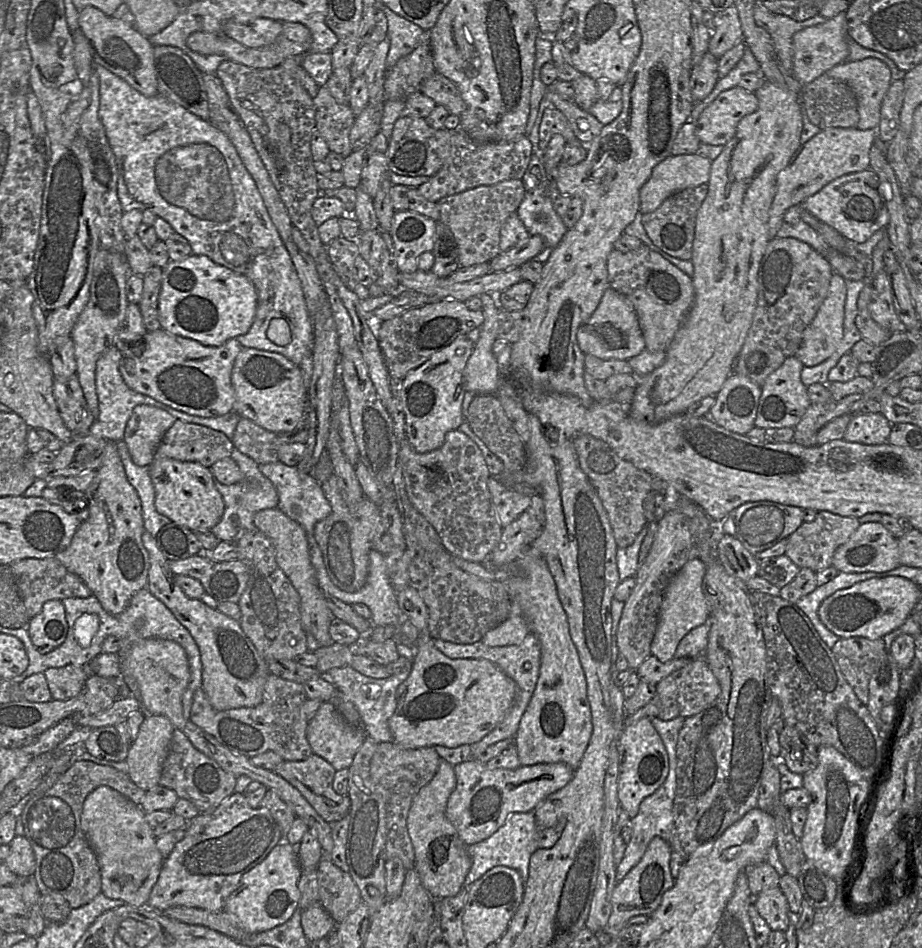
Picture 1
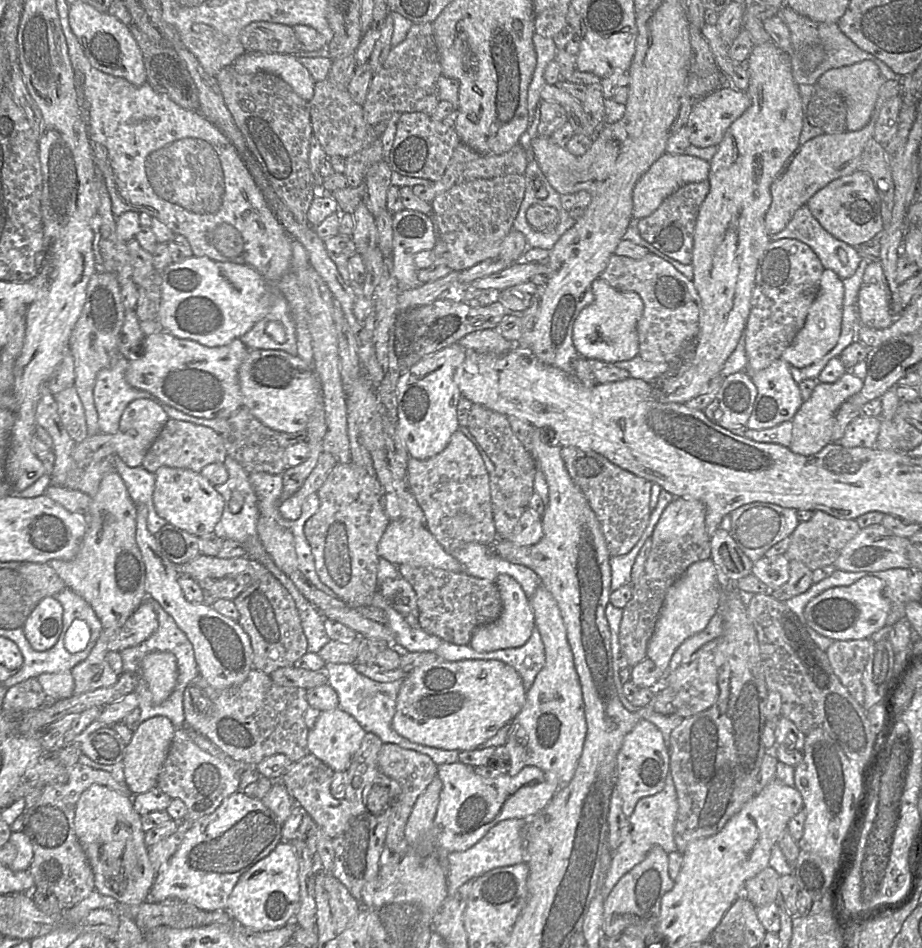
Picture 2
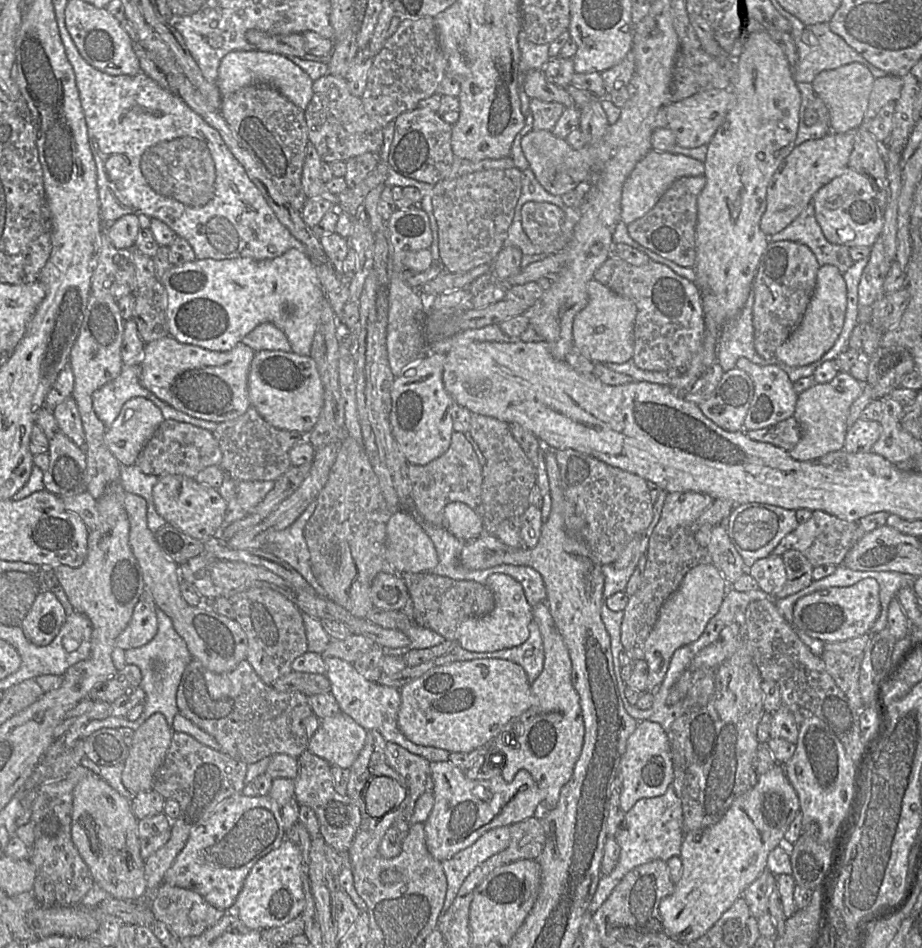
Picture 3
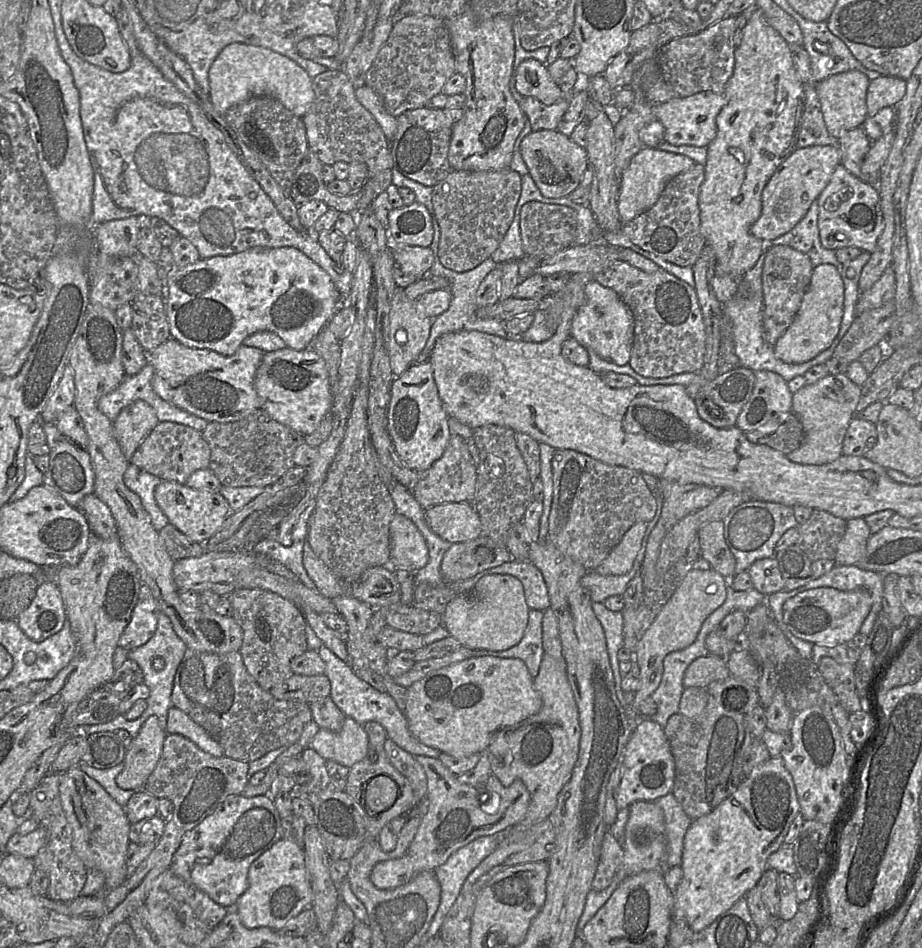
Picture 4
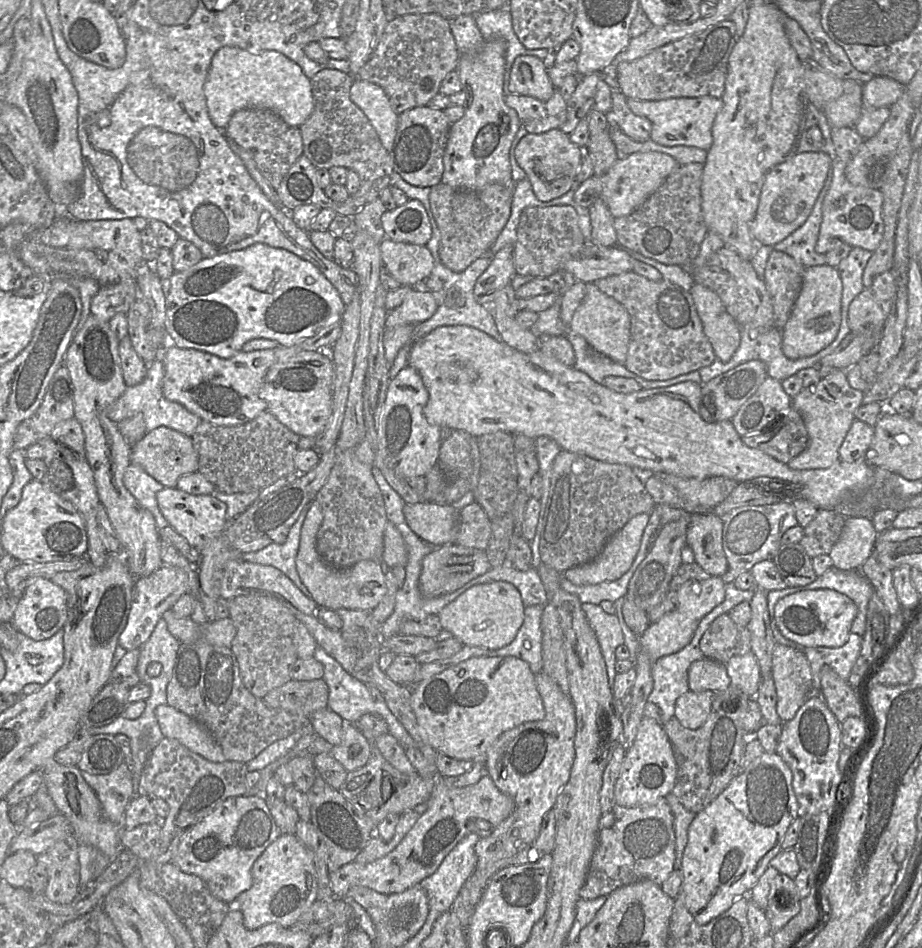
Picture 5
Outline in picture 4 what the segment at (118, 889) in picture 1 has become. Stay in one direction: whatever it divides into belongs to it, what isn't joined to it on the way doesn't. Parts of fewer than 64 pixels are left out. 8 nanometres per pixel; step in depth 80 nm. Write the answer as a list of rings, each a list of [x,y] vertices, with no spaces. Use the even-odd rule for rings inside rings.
[[[78,766],[60,774],[59,793],[63,811],[72,828],[72,847],[75,853],[88,870],[98,870],[104,874],[107,890],[118,887],[128,877],[126,854],[130,844],[131,823],[125,808]]]

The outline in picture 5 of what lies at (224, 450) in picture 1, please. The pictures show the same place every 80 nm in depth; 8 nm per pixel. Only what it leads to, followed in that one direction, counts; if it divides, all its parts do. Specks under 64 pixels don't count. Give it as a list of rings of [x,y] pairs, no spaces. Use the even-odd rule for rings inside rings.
[[[160,426],[132,445],[131,463],[141,466],[146,473],[164,487],[176,487],[178,479],[198,470],[198,454],[194,449],[191,436],[186,436],[171,428]]]

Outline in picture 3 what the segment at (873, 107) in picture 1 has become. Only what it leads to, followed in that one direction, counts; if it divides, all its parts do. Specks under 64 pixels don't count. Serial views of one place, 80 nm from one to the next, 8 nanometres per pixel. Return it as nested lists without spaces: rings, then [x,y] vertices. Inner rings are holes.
[[[850,63],[834,70],[822,71],[815,77],[811,84],[817,97],[824,102],[829,111],[830,133],[845,133],[863,123],[874,80],[869,69],[860,63]]]

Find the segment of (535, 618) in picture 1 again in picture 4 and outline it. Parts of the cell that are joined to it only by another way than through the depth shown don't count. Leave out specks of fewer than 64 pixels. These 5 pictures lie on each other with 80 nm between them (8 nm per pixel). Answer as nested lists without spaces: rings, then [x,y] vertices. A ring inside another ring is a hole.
[[[543,655],[538,675],[534,678],[534,688],[540,694],[543,706],[539,713],[501,730],[487,748],[493,775],[504,787],[520,779],[530,794],[530,804],[524,818],[516,825],[532,826],[550,816],[557,805],[557,799],[564,785],[570,780],[578,759],[581,727],[579,713],[573,691],[568,681],[564,657],[554,659]]]

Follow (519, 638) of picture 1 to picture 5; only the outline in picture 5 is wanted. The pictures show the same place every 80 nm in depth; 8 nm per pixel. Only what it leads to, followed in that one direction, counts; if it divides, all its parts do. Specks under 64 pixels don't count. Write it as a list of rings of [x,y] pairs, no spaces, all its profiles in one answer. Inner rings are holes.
[[[506,581],[477,584],[446,605],[438,614],[442,628],[451,632],[463,645],[496,650],[510,644],[524,621],[519,590]]]

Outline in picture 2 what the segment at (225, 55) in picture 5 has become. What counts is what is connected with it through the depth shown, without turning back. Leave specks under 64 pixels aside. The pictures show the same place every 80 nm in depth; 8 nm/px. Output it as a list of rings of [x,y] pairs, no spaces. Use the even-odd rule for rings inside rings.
[[[246,52],[237,57],[232,66],[241,74],[274,74],[284,80],[299,97],[309,102],[314,94],[315,81],[297,58],[298,55],[294,54]]]

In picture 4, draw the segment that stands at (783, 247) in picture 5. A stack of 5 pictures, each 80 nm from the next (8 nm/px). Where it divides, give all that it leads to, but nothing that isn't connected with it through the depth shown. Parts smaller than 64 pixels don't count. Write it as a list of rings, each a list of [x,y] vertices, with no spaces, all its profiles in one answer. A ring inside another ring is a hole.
[[[815,199],[804,217],[789,232],[774,240],[762,240],[763,250],[765,247],[786,245],[806,254],[814,267],[820,264],[832,264],[840,272],[843,264],[837,260],[835,250],[826,249],[821,244],[818,214],[819,206]]]

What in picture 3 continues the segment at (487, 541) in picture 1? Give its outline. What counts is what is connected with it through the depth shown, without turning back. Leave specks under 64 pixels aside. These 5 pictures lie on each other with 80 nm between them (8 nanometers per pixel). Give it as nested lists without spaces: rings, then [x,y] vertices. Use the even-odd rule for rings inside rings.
[[[453,431],[448,450],[426,465],[408,465],[412,487],[414,510],[421,519],[436,527],[444,527],[444,507],[452,502],[462,502],[478,513],[481,505],[482,466],[467,440],[461,432]]]

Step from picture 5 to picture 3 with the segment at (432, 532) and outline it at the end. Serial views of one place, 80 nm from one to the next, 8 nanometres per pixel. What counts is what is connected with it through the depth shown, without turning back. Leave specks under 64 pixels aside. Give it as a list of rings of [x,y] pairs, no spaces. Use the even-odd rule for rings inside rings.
[[[462,502],[447,504],[443,510],[444,527],[456,538],[474,540],[484,534],[484,525],[476,511]]]

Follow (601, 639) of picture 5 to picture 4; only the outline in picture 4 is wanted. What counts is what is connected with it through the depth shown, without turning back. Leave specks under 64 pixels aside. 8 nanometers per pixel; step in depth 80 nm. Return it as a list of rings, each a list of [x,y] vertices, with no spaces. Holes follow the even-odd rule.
[[[593,602],[592,609],[604,630],[615,686],[621,686],[622,676],[617,653],[624,646],[622,611],[613,612],[602,602]]]

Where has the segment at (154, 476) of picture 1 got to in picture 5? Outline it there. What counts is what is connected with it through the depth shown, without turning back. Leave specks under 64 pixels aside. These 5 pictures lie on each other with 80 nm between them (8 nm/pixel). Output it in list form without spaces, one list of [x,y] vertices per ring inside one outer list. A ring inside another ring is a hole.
[[[164,487],[156,494],[158,507],[168,524],[192,547],[200,549],[226,527],[227,506],[213,495],[192,495],[176,487]]]

